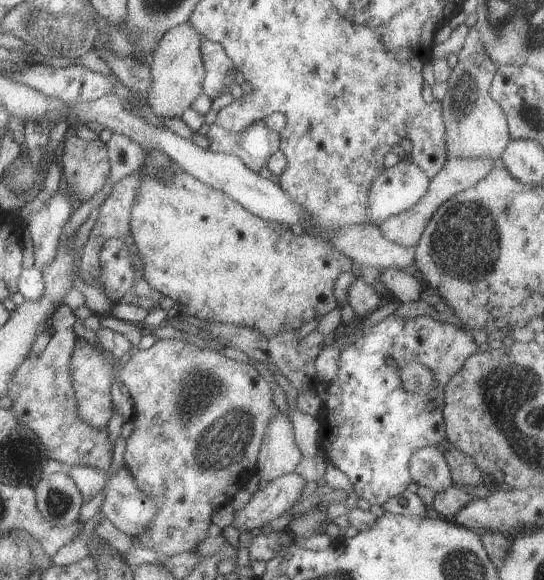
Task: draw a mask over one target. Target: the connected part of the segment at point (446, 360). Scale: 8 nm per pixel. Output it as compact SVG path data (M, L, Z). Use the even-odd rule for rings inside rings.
M392 314L382 321L371 325L365 330L354 330L358 323L366 317L358 319L352 326L340 328L331 339L341 344L338 354L338 369L336 377L327 386L322 409L318 420L320 422L320 447L323 457L332 466L345 473L353 483L356 499L362 498L373 506L381 506L390 498L404 493L413 482L409 470L411 457L424 446L438 446L446 439L443 405L445 385L456 375L465 361L476 352L480 352L473 332L467 332L454 324L434 319L431 314L405 319ZM417 361L433 371L437 386L426 395L408 393L402 385L399 369L406 362ZM428 403L435 403L435 409L428 409Z

